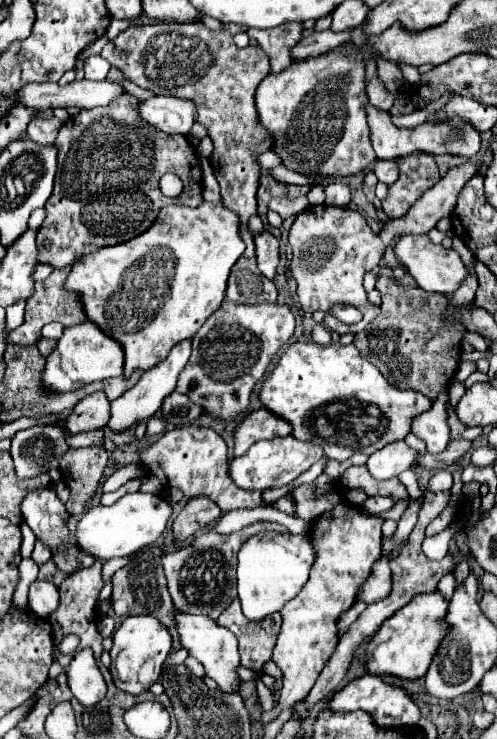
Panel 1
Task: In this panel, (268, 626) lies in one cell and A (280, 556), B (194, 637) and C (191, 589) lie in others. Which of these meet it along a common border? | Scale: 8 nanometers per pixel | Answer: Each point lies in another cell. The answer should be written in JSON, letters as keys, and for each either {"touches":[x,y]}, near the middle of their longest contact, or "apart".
{"A":{"touches":[247,617]},"B":{"touches":[234,635]},"C":{"touches":[226,608]}}

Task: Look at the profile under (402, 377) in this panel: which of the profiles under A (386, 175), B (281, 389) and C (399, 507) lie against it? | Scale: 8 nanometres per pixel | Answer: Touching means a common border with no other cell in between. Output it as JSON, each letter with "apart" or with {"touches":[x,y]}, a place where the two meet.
{"A":"apart","B":{"touches":[386,378]},"C":"apart"}

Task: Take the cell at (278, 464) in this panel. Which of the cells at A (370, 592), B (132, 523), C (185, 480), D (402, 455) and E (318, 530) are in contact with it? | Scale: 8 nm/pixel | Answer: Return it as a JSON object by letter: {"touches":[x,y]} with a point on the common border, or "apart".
{"A":"apart","B":"apart","C":{"touches":[236,484]},"D":"apart","E":"apart"}

